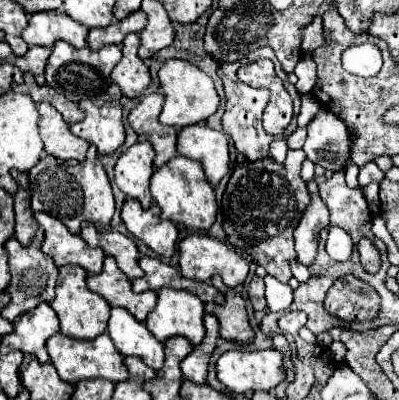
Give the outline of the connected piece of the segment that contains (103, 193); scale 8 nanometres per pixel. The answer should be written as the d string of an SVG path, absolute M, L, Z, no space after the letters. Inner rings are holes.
M90 145L88 157L82 163L60 161L56 157L44 155L38 165L28 171L28 175L32 181L32 211L44 211L60 219L70 233L80 233L82 221L94 223L98 233L110 225L110 219L114 215L114 195L94 145Z

